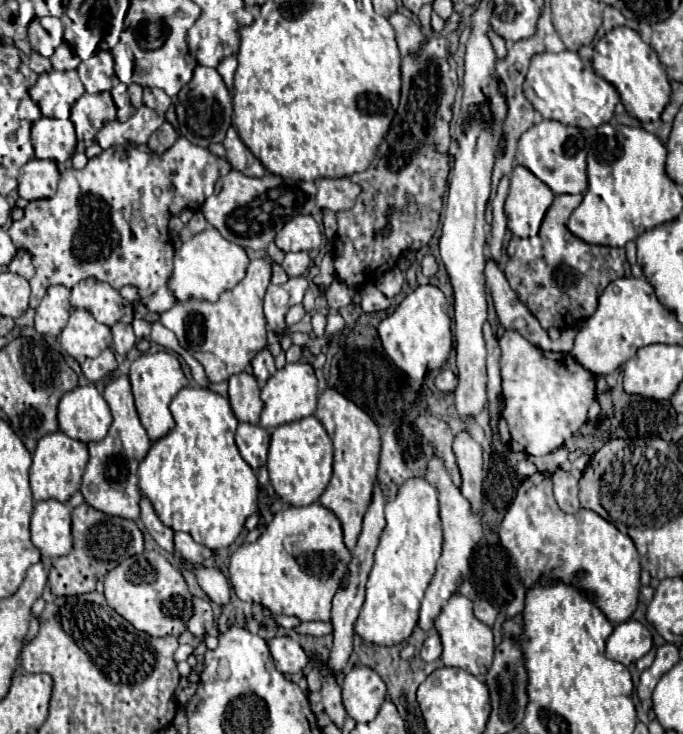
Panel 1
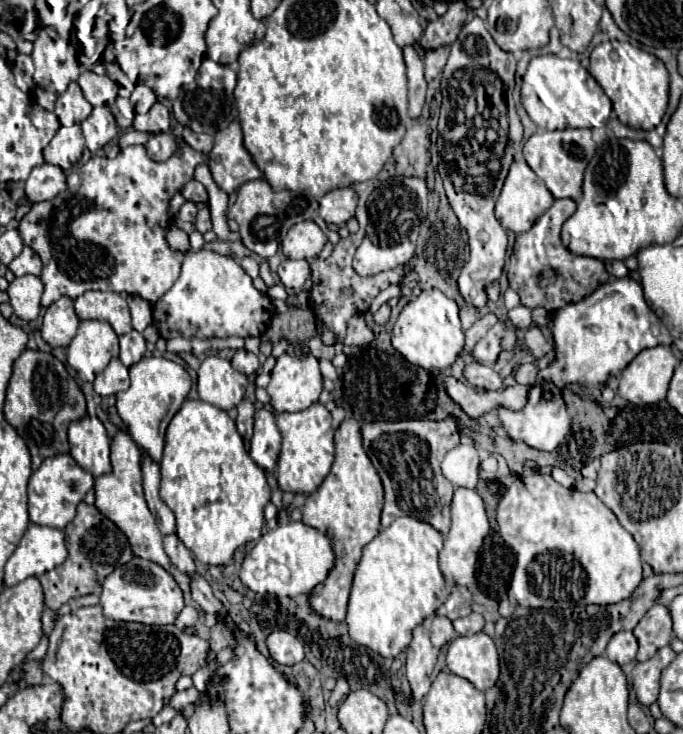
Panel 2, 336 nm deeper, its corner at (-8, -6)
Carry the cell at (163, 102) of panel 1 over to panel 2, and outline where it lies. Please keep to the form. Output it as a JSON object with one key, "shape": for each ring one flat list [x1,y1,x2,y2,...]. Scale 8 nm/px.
{"shape":[[136,85,130,101,132,101,136,113,148,113,150,107,152,107,158,99,156,99,156,95,154,95,154,91,152,91,150,87,146,87,146,85]]}

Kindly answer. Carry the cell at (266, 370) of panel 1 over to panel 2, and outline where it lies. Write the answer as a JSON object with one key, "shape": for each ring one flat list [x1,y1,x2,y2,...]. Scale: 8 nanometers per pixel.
{"shape":[[238,351,234,357,232,357,232,365,244,373,244,375,250,375,250,373,258,373,260,369,260,361,258,361,258,355,254,353,248,353,248,351]]}

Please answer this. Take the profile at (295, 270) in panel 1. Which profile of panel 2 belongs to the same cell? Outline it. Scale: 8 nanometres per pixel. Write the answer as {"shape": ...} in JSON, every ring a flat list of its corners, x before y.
{"shape":[[286,259,278,267,278,277,286,289,300,291,306,285,306,279,310,277,310,263,308,261,296,261,296,259]]}

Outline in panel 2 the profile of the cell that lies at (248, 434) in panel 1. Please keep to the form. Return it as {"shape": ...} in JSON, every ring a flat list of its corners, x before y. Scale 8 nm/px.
{"shape":[[244,399,238,405,238,417,236,417,236,427,244,441,252,439,252,423,254,423,254,405]]}

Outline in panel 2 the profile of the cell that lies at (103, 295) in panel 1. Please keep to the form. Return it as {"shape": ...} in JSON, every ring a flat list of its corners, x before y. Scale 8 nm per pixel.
{"shape":[[86,291,76,301,76,315,80,319,100,319,112,325,118,335,132,331,132,319,126,299,114,291]]}

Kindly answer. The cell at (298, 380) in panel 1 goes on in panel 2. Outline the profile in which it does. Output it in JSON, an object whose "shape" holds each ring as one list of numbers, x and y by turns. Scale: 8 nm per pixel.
{"shape":[[284,353,282,357,276,359,276,367,272,369,272,381,266,387,276,413,298,413,308,409,312,403,318,401,322,389,324,387,322,387,322,373,318,367,318,359,312,355,296,357,294,353]]}

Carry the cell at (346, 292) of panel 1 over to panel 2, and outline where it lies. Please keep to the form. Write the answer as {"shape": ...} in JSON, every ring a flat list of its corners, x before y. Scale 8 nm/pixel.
{"shape":[[354,315,348,321,348,329,346,329,342,343,344,345,366,345,370,341,372,341,372,331,366,327,364,315]]}

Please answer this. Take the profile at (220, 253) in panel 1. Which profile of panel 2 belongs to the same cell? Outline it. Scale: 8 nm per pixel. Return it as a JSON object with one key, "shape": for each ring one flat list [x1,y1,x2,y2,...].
{"shape":[[200,249,200,251,188,251,184,255,184,261,182,261,182,271,180,271,180,277,178,281,172,285,170,291,166,291,156,303,154,303,154,325,156,329,160,331,160,335,164,339,172,339,172,337,180,337,180,333,184,337,206,337,206,339,212,339,212,337,232,337,232,335,238,335,238,337,250,337,250,335,262,335,268,325,270,325,270,319,272,319,272,301,268,295,260,293,254,285,252,285,252,279,250,275,238,265,238,261,234,261,232,257,226,257,226,255,220,255,212,249]]}

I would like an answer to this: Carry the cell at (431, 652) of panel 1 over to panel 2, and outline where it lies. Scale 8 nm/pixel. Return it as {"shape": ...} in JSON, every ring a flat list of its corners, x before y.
{"shape":[[434,617,430,621,428,629,430,629,430,639,438,649,446,647,456,637,456,631,454,631,452,621,448,617]]}

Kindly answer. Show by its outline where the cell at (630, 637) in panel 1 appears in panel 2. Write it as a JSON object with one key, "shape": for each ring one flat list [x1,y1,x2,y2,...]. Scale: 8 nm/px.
{"shape":[[620,631,610,639,604,655,614,663,624,665,624,663,630,663,636,659,636,651,638,651,638,641,636,641,634,633,632,631]]}

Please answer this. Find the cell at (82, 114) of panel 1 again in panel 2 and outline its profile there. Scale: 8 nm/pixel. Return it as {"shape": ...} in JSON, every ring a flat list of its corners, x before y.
{"shape":[[108,105,94,107,88,119,82,121,82,131,86,139,86,147,94,153,102,149,106,143,118,137,118,125]]}

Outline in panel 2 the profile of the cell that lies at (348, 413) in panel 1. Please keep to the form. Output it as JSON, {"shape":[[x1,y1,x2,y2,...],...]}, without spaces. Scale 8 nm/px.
{"shape":[[344,419,340,423,334,435,334,443,336,443,336,459,334,459,332,471,324,479,324,483,316,489,316,493,312,493,306,499,302,521,310,527,324,531,328,537,332,537,334,553,336,553,334,569,330,571,324,583,314,587,310,595,310,605,318,615,324,615,336,621,344,621,354,571,362,557,362,547,368,545,380,531,384,489,382,489,378,471,374,469,372,461,368,459,364,451,360,423,356,419]]}

